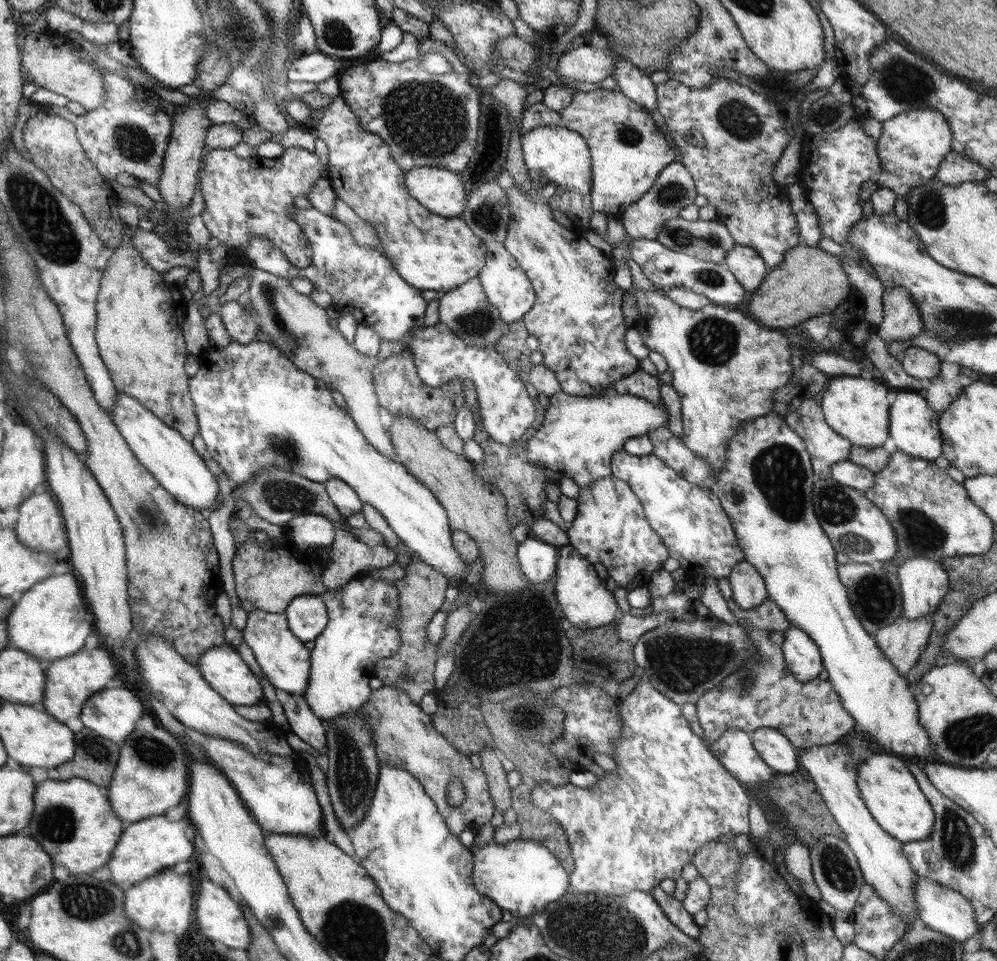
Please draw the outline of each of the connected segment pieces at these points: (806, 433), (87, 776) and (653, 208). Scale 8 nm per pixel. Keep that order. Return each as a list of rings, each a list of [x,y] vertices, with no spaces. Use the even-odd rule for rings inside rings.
[[[818,399],[800,400],[799,409],[791,410],[784,420],[792,432],[804,439],[811,467],[821,478],[831,476],[832,465],[847,460],[853,444],[827,425]]]
[[[84,727],[75,733],[75,756],[57,766],[59,779],[84,779],[96,786],[108,787],[119,761],[118,750],[118,744]]]
[[[672,162],[659,174],[655,186],[648,190],[639,202],[630,205],[620,216],[628,240],[640,238],[656,240],[663,224],[671,218],[678,217],[678,212],[683,208],[694,204],[696,196],[698,196],[698,191],[696,191],[696,184],[690,171],[681,162]]]

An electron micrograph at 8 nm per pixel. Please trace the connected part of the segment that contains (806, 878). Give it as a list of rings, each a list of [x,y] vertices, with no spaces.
[[[790,844],[784,851],[784,862],[788,872],[800,883],[806,896],[818,902],[821,894],[811,871],[811,858],[808,847],[802,844]]]

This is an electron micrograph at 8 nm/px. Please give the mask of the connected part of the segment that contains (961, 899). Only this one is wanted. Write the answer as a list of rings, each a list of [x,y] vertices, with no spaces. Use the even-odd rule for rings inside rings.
[[[917,876],[915,903],[920,921],[932,930],[941,932],[956,942],[965,943],[970,942],[970,940],[978,942],[981,924],[976,920],[972,903],[963,894],[944,888],[937,882],[922,876]]]

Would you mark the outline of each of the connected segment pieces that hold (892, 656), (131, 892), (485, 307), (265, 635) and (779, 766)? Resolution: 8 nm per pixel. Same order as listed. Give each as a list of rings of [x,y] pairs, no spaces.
[[[930,613],[914,620],[902,616],[873,634],[878,648],[904,678],[927,647],[933,627],[932,615]]]
[[[172,868],[166,869],[164,872],[132,885],[130,889],[124,891],[124,894],[126,895],[124,906],[126,907],[127,917],[144,930],[157,930],[164,934],[171,932],[176,936],[182,936],[188,930],[188,926],[192,924],[192,918],[194,918],[194,890],[192,890],[192,880],[186,874],[180,876]]]
[[[479,274],[470,278],[468,282],[464,282],[462,286],[444,292],[444,295],[439,298],[438,312],[440,322],[446,323],[449,326],[448,330],[456,334],[458,338],[464,339],[468,345],[481,347],[493,345],[509,330],[509,325],[501,319],[499,310],[488,302]]]
[[[252,610],[247,615],[246,624],[241,630],[243,641],[252,648],[262,673],[276,689],[302,695],[311,681],[312,664],[308,664],[311,652],[295,634],[292,634],[287,615],[264,610]]]
[[[763,727],[751,733],[753,747],[775,773],[798,771],[799,752],[779,730]]]

